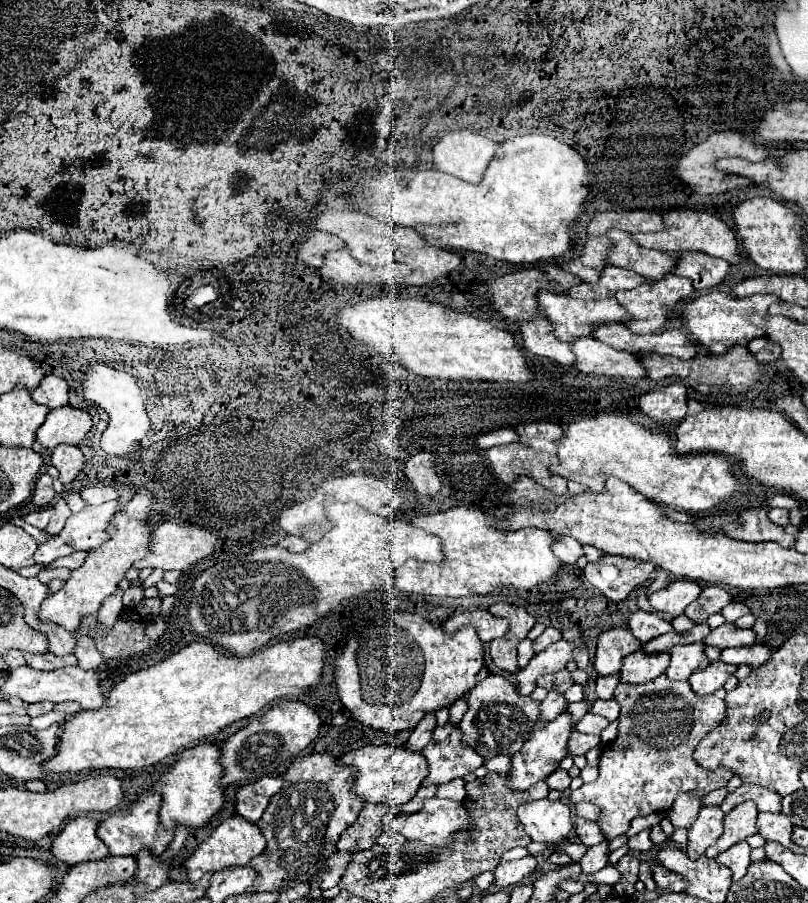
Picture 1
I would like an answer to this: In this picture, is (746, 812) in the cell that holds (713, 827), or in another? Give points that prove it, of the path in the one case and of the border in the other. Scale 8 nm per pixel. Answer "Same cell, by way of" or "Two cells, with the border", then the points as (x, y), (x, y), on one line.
Two cells, with the border (705, 854), (705, 851), (709, 847), (711, 847), (711, 845), (714, 845), (717, 842), (717, 839), (719, 839), (719, 837), (723, 834), (724, 814)

